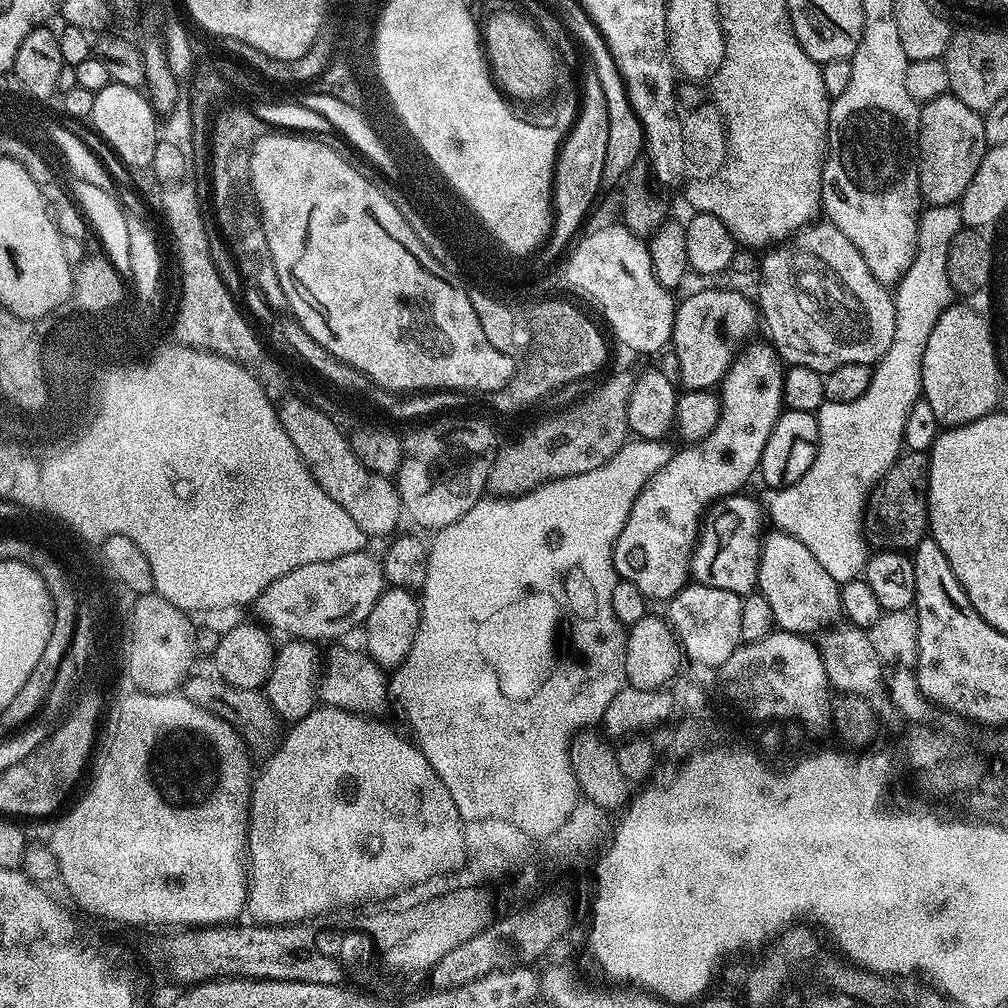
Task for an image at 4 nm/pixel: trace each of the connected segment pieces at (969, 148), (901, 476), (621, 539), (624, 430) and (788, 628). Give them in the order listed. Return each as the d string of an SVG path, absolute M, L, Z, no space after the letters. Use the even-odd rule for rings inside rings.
M944 93L920 108L917 149L921 197L929 205L953 204L963 196L987 152L984 119L956 96Z
M905 451L886 470L872 490L870 512L876 515L884 540L892 550L914 550L926 539L928 526L928 458L922 452Z
M763 342L764 344L749 343L743 350L737 351L736 359L732 365L728 367L728 372L725 373L723 380L718 385L718 395L720 397L720 417L714 426L714 430L710 430L706 434L706 438L689 443L684 446L681 452L673 451L668 457L666 466L662 466L662 470L658 470L658 474L654 474L654 478L650 478L650 482L646 482L646 486L642 486L642 490L638 494L638 498L634 498L634 506L630 510L630 514L626 518L626 522L622 526L622 534L618 534L618 538L614 542L614 550L612 551L612 562L617 577L626 582L634 582L634 586L638 586L638 590L642 590L645 600L655 602L667 602L672 597L677 596L684 585L690 580L690 557L694 551L694 545L698 539L698 529L702 523L702 517L705 515L706 509L715 504L718 500L723 500L724 497L737 493L744 483L759 469L760 459L762 458L762 450L766 446L766 442L770 436L770 430L774 428L780 417L780 413L785 411L784 406L784 374L786 371L785 365L782 363L779 356L776 355L775 348L771 343Z
M620 372L597 392L585 395L574 404L561 407L557 416L536 424L525 436L499 449L488 476L487 491L493 497L520 496L563 476L598 470L630 439L628 399L634 383L633 373Z
M779 530L763 537L756 588L774 610L776 628L786 632L816 634L841 619L840 584L822 570L822 562L796 538ZM813 632L813 633L812 633Z

